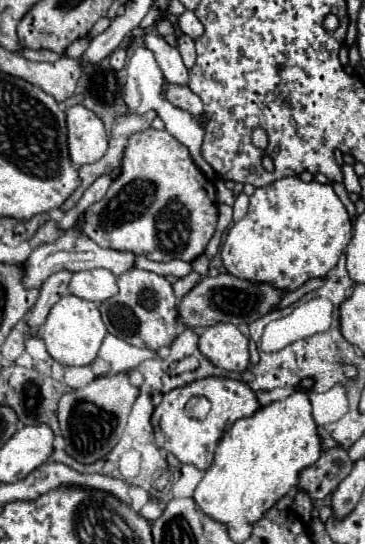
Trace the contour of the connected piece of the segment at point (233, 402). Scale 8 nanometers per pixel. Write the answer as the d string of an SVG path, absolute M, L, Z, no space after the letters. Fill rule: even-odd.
M205 378L205 380L195 380L193 384L187 384L183 388L175 388L167 394L163 394L161 404L155 407L151 423L154 428L155 444L167 452L171 452L181 464L193 464L199 470L207 470L213 462L215 448L219 444L219 438L227 428L231 428L239 418L255 414L259 408L259 402L255 398L255 392L239 380L229 380L229 378ZM191 396L205 396L211 402L211 412L207 414L205 420L189 418L185 414L185 404Z

